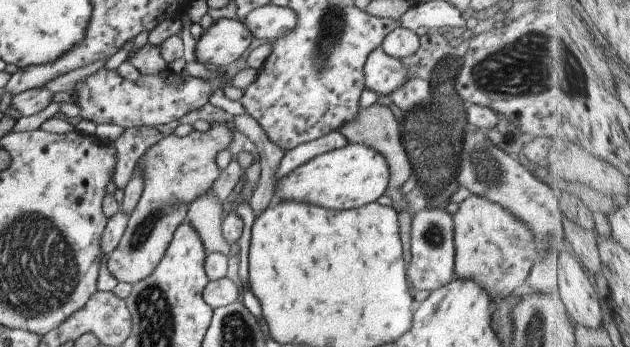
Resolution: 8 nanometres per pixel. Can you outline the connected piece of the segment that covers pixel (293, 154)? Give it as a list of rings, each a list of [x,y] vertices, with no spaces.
[[[338,130],[288,150],[281,159],[276,176],[277,180],[281,181],[281,177],[284,177],[299,165],[310,161],[313,157],[343,148],[348,143],[349,141],[344,137],[344,134]]]

